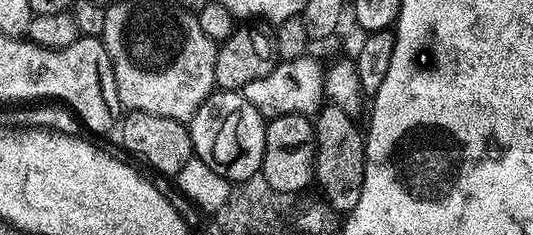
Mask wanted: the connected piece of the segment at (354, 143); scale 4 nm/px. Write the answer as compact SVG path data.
M325 104L323 108L315 114L314 130L316 141L316 167L314 170L315 188L320 188L320 193L324 196L323 204L329 210L346 215L358 203L358 195L362 195L362 179L364 178L364 139L365 134L355 125L353 114L342 111L336 105Z

